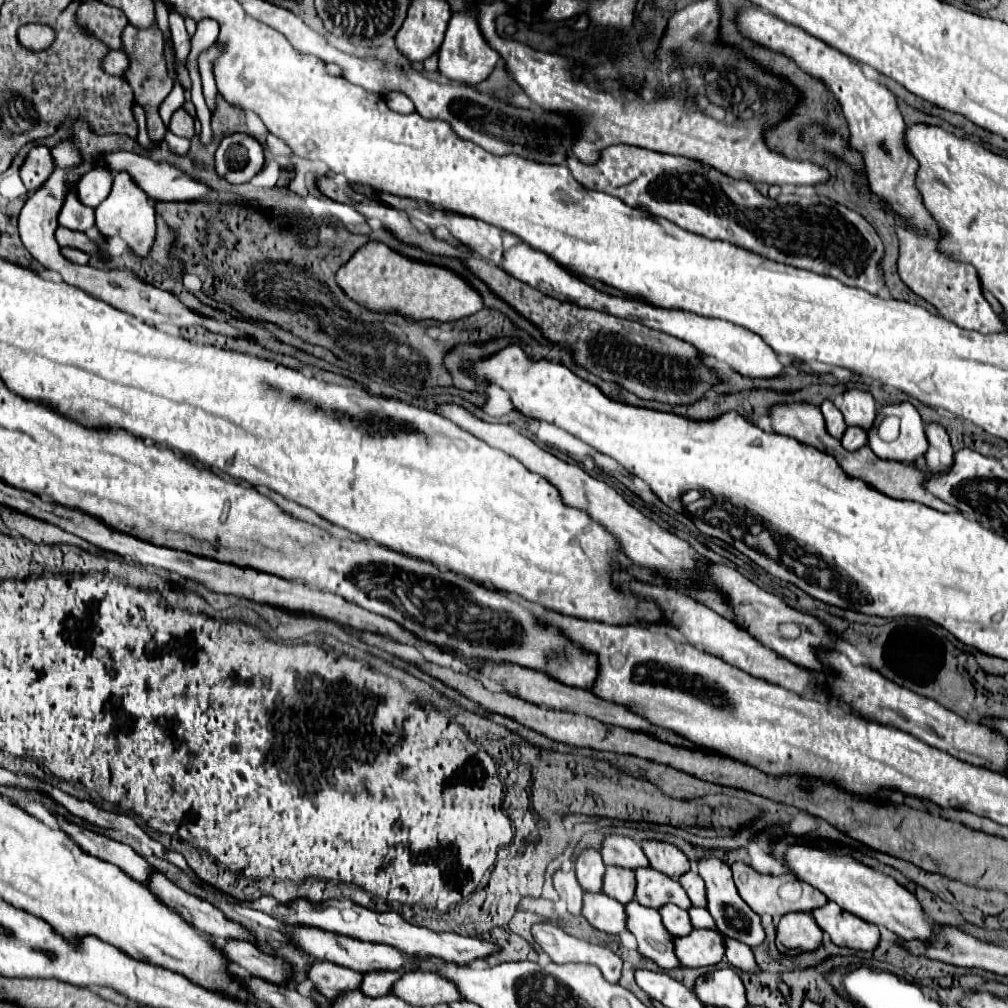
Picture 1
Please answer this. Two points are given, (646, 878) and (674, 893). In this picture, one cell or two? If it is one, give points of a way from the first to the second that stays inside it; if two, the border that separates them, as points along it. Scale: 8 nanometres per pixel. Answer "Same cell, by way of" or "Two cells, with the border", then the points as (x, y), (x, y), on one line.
Same cell, by way of (646, 874)

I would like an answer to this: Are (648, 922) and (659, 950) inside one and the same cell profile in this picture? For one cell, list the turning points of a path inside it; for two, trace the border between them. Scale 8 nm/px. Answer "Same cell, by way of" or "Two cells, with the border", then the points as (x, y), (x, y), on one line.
Same cell, by way of (664, 944)

